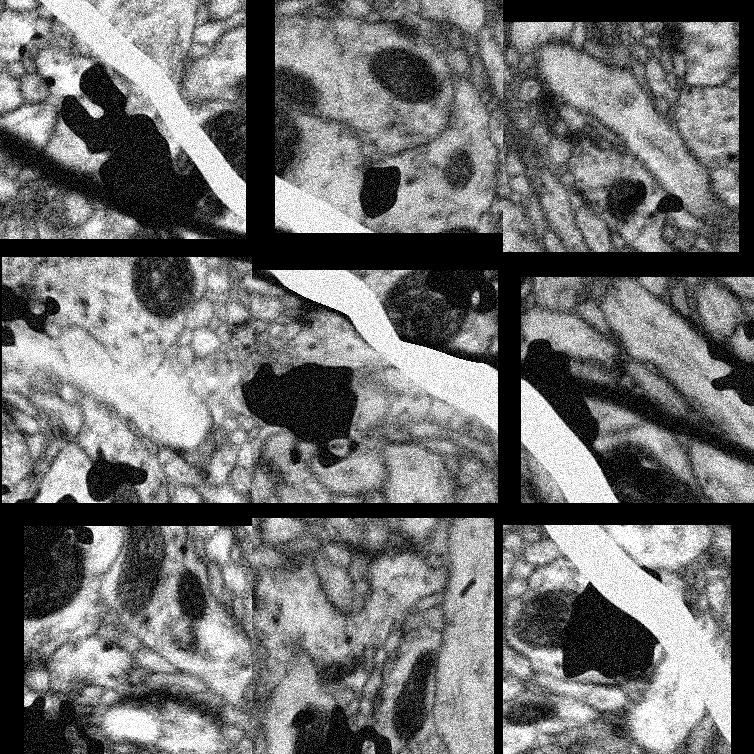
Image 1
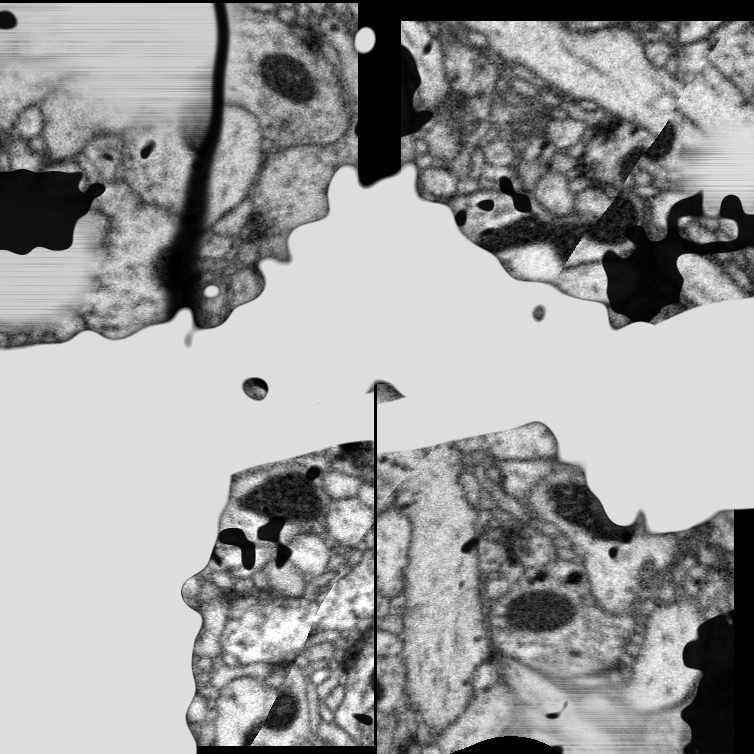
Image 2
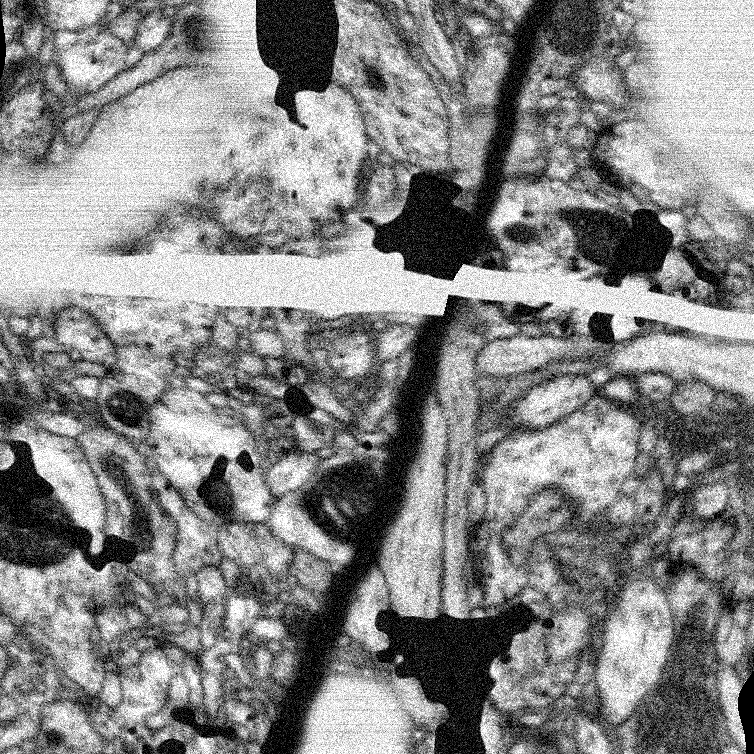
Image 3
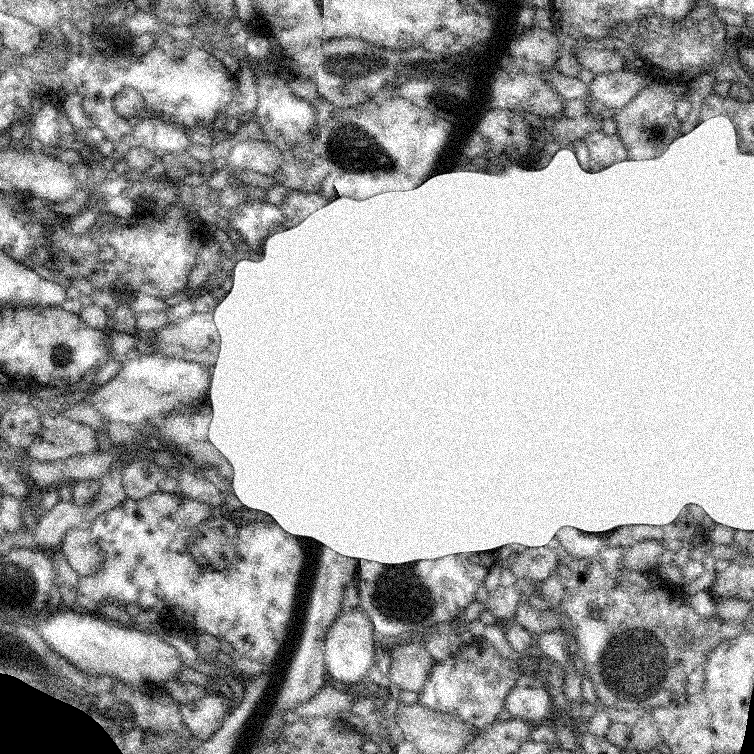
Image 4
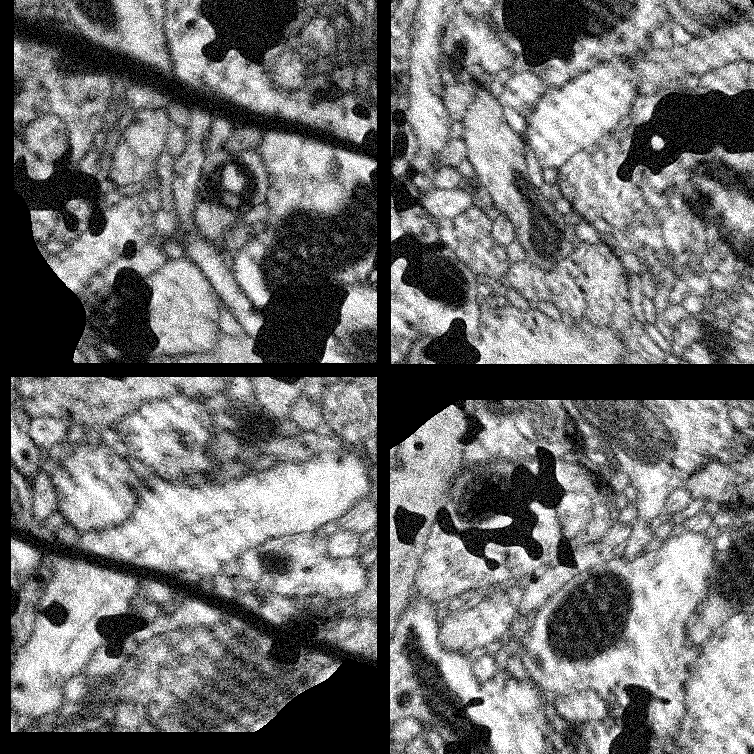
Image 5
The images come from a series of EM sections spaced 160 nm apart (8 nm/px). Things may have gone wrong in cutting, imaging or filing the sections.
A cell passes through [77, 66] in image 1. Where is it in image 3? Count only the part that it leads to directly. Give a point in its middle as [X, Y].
[92, 60]

